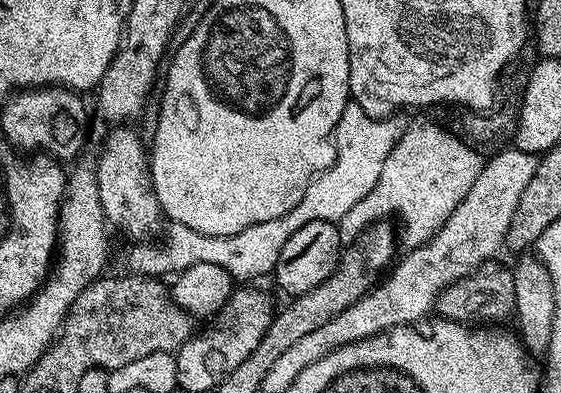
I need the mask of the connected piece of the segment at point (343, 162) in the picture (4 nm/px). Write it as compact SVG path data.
M347 102L334 129L334 162L310 181L296 208L292 208L284 216L276 216L276 220L252 224L252 228L244 228L244 232L236 232L232 236L208 236L192 228L184 228L184 224L179 222L170 222L165 227L162 246L138 244L133 247L129 269L143 276L163 276L162 274L170 273L173 275L187 270L192 264L203 262L218 264L235 280L269 275L280 256L280 248L288 244L288 236L292 236L292 232L304 228L304 224L312 224L312 220L338 223L344 212L348 212L352 204L356 204L356 200L364 200L364 196L368 196L368 192L376 188L376 180L380 180L380 171L384 169L384 160L388 160L388 152L396 148L403 129L404 122L398 116L373 118L371 114L364 112L364 108L360 108L358 102Z

